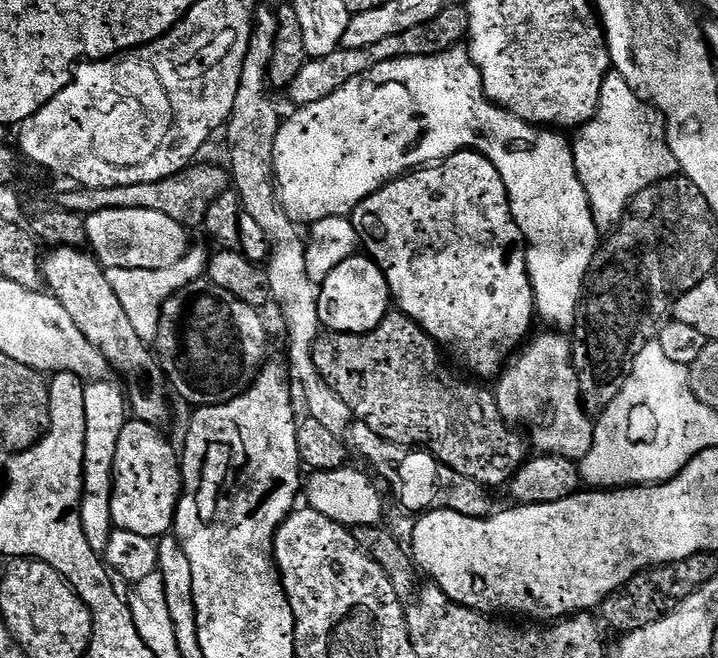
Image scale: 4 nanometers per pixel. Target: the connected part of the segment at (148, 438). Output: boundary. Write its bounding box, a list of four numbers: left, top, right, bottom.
[112,418,182,538]

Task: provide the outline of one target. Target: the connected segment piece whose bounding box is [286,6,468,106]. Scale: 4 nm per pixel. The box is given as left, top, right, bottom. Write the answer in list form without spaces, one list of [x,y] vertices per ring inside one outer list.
[[[467,7],[447,8],[442,10],[442,14],[430,18],[428,22],[422,22],[408,30],[402,30],[390,38],[382,38],[382,42],[369,48],[350,50],[339,47],[334,54],[309,59],[308,63],[302,66],[302,70],[298,70],[298,76],[294,78],[291,86],[286,89],[286,96],[289,96],[294,102],[293,105],[296,106],[322,102],[322,98],[326,98],[330,94],[334,94],[334,90],[346,86],[346,82],[350,82],[350,78],[358,78],[358,74],[366,74],[366,70],[378,66],[382,62],[401,60],[403,56],[434,56],[438,52],[446,52],[457,47],[467,35]]]

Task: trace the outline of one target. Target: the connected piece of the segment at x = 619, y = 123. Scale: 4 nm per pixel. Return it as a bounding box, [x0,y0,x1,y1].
[571,70,680,230]

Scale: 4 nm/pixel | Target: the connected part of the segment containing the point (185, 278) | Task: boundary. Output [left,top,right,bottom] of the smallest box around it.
[107,246,209,342]

